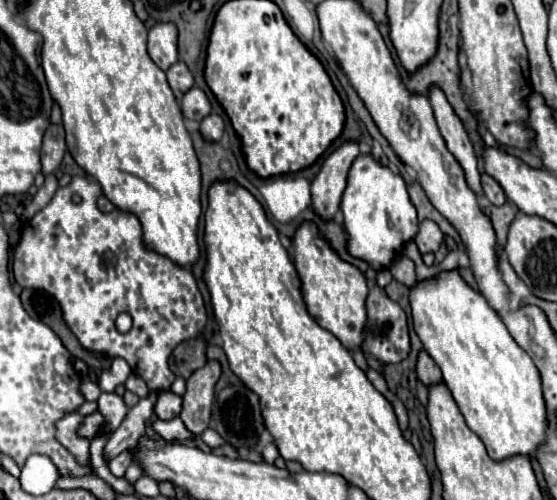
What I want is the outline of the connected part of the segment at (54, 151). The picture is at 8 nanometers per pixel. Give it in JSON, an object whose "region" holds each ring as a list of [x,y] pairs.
{"region":[[[50,124],[44,134],[44,144],[42,144],[42,172],[44,174],[54,172],[60,166],[64,152],[66,152],[64,126]]]}

